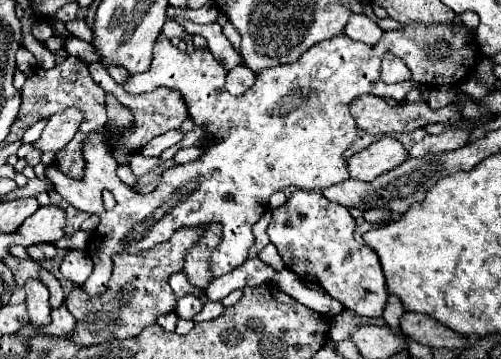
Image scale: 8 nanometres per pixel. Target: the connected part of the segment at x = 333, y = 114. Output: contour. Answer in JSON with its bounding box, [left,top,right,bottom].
[47,24,479,294]

